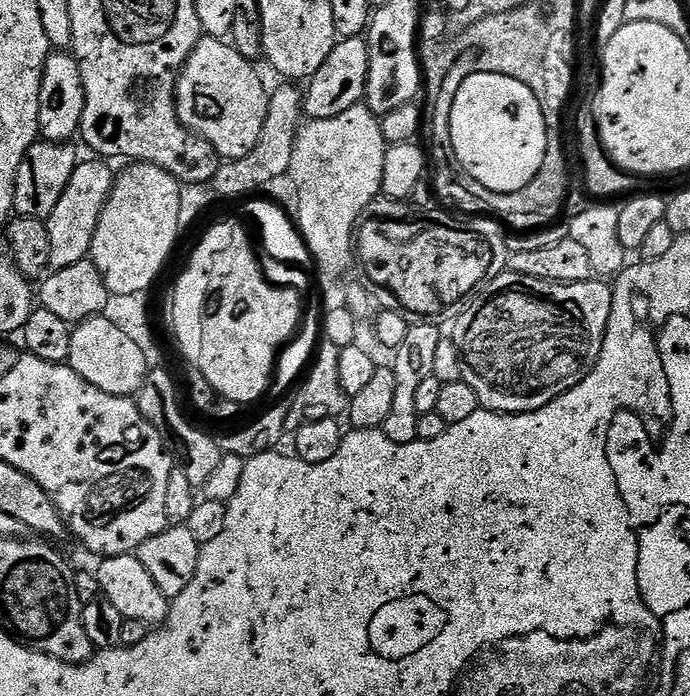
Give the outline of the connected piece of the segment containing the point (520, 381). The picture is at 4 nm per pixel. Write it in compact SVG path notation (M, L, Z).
M506 270L501 276L494 278L494 282L487 284L471 300L467 301L466 307L459 313L461 316L460 321L456 324L454 339L460 351L462 378L470 386L470 390L474 390L474 394L478 394L481 405L487 411L503 412L505 414L533 412L550 402L554 402L554 398L566 394L571 388L578 386L578 382L582 382L582 378L586 378L591 374L600 357L602 342L604 341L604 335L608 329L610 314L612 313L612 289L607 283L605 285L603 283L605 283L603 279L593 278L582 282L574 282L573 284L559 284L558 282L546 282L538 278L530 278L526 274L518 274L517 272Z

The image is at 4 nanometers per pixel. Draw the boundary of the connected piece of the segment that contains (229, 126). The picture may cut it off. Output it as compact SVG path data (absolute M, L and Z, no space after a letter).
M224 38L201 39L177 78L175 92L177 116L184 127L199 138L205 139L225 161L242 158L250 154L254 146L258 146L258 138L262 138L262 126L266 122L270 95L269 89L264 89L259 74L252 69L251 62L228 43Z

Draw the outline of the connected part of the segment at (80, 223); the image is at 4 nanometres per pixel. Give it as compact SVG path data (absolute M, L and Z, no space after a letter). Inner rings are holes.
M91 158L77 163L74 174L70 174L70 182L66 182L66 190L62 190L62 198L58 198L58 206L54 206L54 214L47 218L50 234L50 265L53 269L74 266L74 262L89 259L92 250L94 230L100 221L100 215L108 195L112 192L114 172L103 159Z

